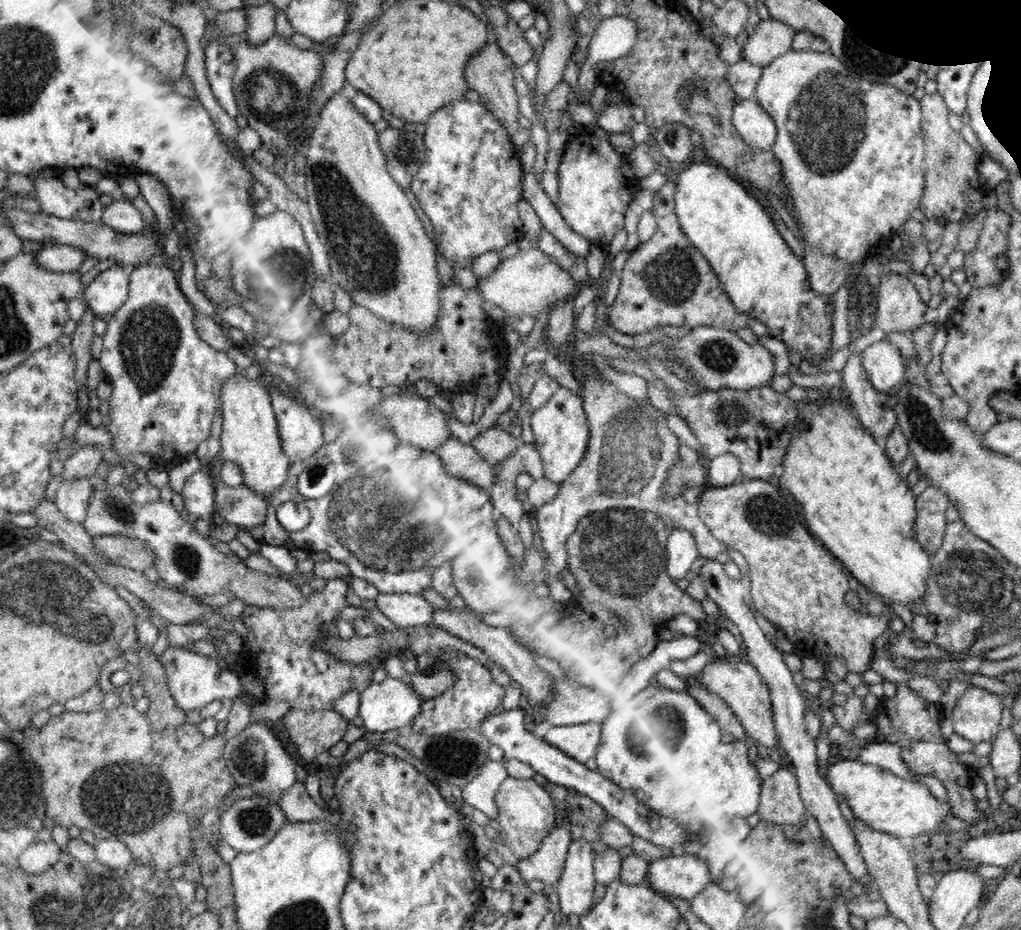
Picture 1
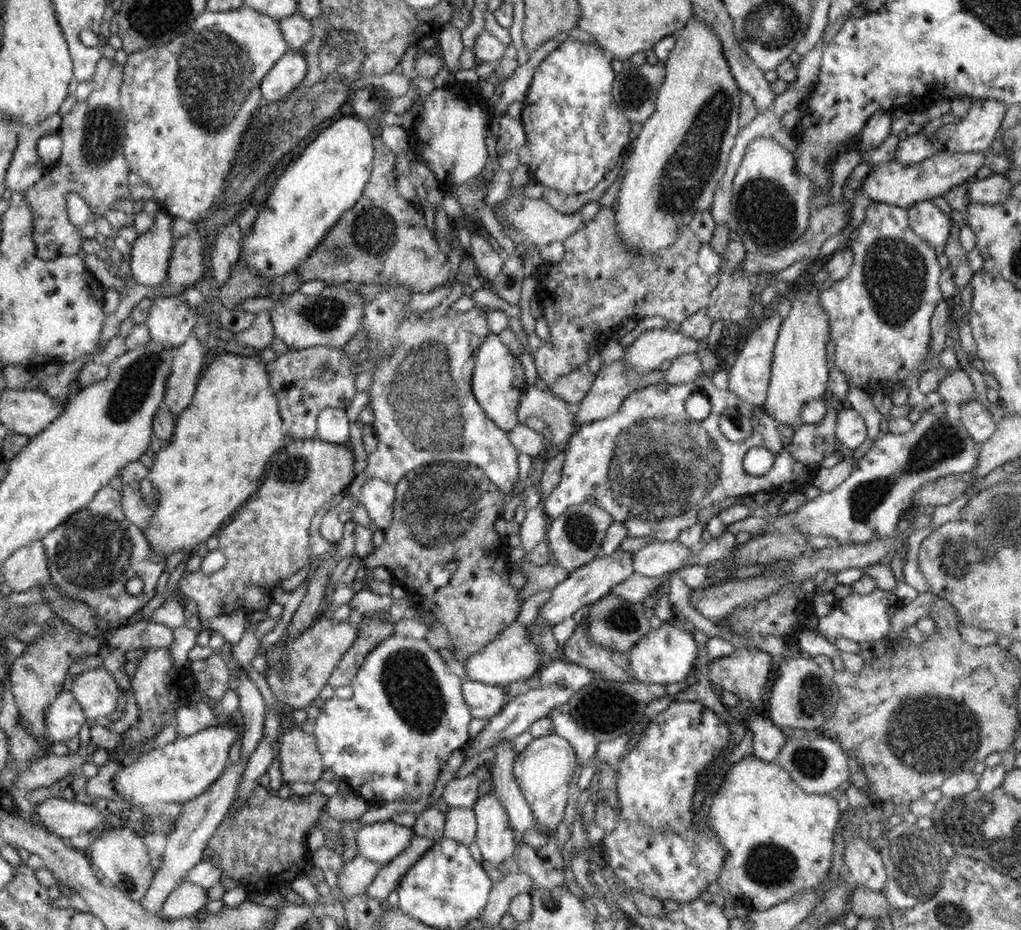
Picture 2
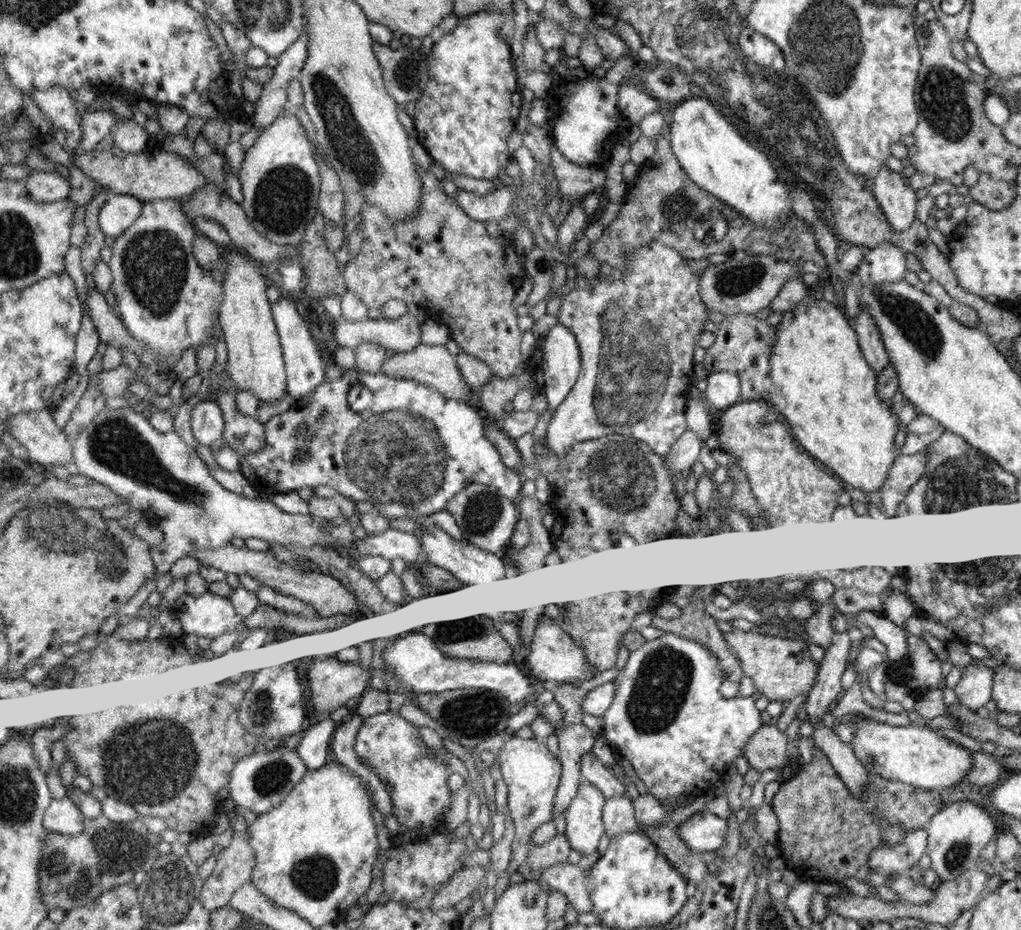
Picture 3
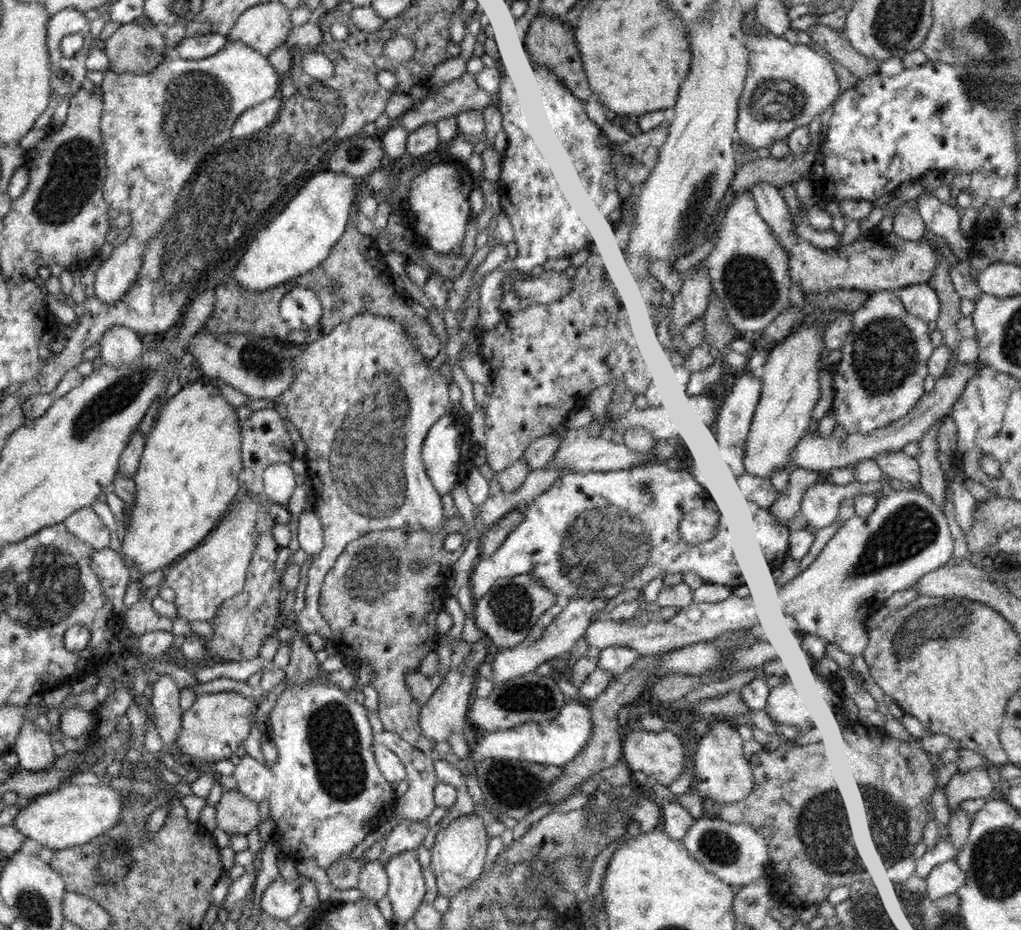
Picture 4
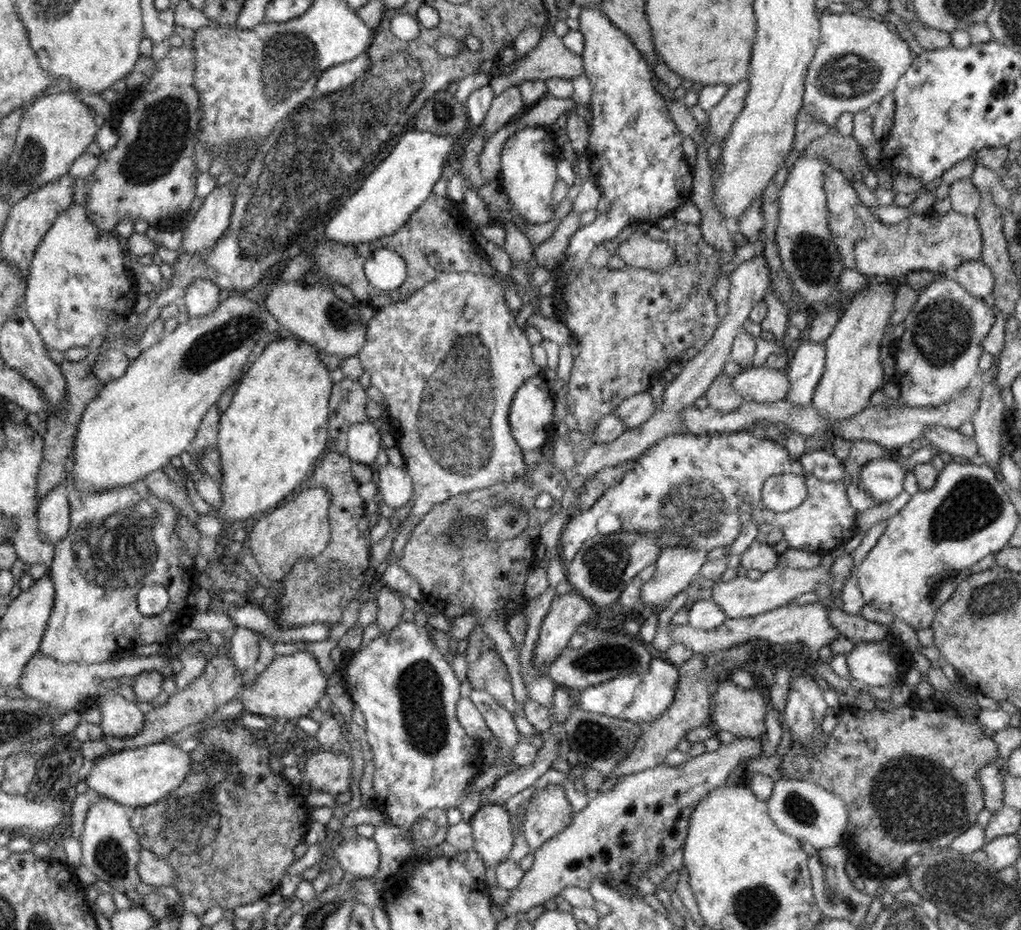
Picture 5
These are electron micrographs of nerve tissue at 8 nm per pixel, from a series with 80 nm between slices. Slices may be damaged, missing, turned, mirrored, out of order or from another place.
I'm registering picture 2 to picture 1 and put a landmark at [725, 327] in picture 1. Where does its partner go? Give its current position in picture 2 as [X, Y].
[327, 283]

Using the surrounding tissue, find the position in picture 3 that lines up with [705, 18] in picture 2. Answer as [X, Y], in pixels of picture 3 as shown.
[333, 3]

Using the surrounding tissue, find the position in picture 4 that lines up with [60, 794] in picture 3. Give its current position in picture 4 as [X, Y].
[956, 859]

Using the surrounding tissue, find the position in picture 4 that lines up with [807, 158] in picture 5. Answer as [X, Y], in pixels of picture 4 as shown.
[740, 182]

